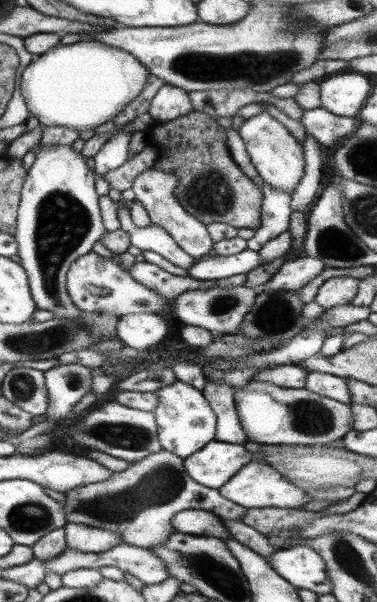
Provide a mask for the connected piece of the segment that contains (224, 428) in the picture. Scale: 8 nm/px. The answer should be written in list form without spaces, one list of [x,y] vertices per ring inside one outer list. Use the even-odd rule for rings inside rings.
[[[208,381],[201,393],[216,418],[214,439],[220,443],[240,445],[247,439],[236,417],[233,400],[235,389],[226,383]]]

